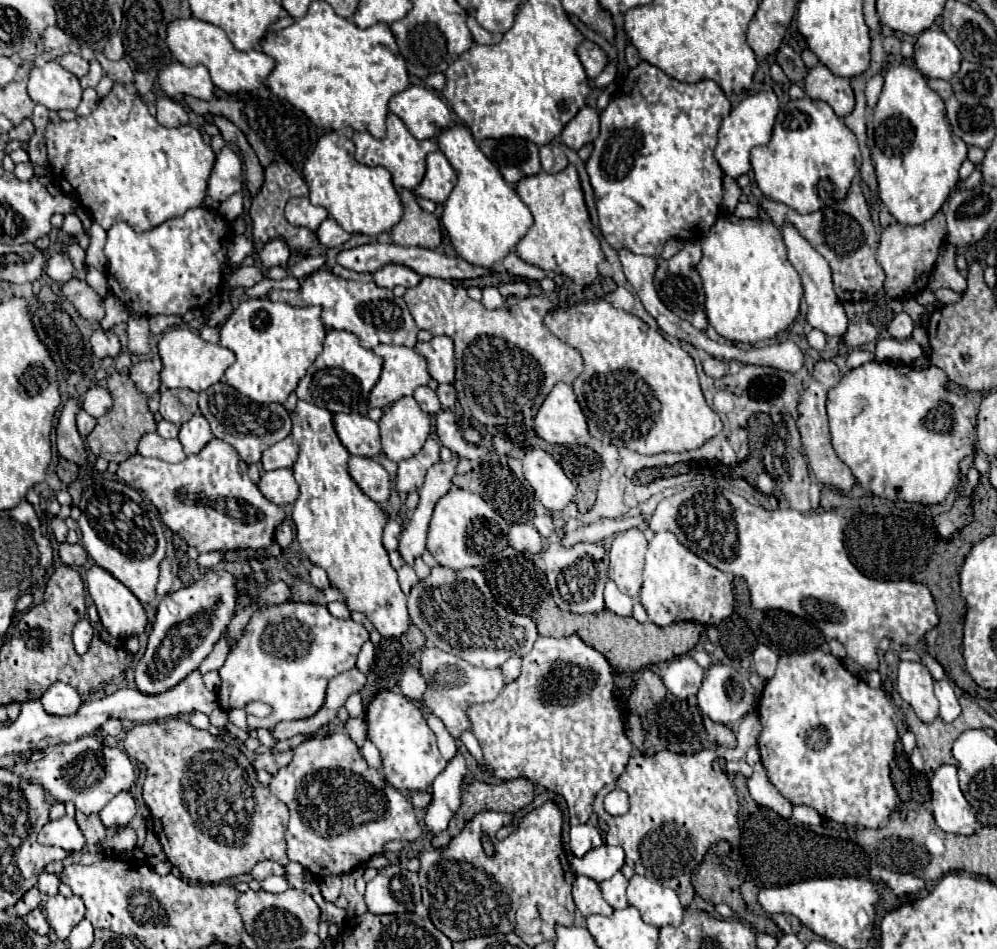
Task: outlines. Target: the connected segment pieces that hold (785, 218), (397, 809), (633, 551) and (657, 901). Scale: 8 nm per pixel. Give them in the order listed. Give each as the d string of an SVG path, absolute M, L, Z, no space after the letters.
M856 176L848 196L838 202L836 206L822 208L812 214L798 214L786 204L766 200L762 202L764 212L770 216L770 220L782 228L784 224L792 224L802 238L806 238L814 250L818 250L830 264L832 270L832 282L834 282L834 292L840 302L854 302L854 300L870 300L876 290L882 288L884 282L884 272L876 262L876 248L878 248L878 236L874 230L874 224L870 220L870 212L864 200L864 194L860 190L860 178Z
M332 732L324 738L310 738L300 744L294 750L292 762L272 776L270 792L290 810L290 824L286 830L288 858L300 862L318 880L328 874L346 874L372 856L382 854L382 846L388 840L412 842L420 834L420 824L410 800L390 786L376 768L370 768L356 742L340 732Z
M630 528L618 534L610 548L610 578L620 592L638 598L642 588L642 568L646 554L646 538L640 528Z
M634 874L634 876L630 878L626 896L628 896L628 904L640 910L640 916L642 916L642 920L644 920L646 924L652 924L652 926L656 926L656 928L662 928L662 926L668 926L668 924L678 926L678 924L682 922L684 908L682 908L680 900L678 900L678 894L676 894L672 888L666 888L666 886L662 886L662 884L658 884L658 882L652 882L652 880L648 880L646 876Z

